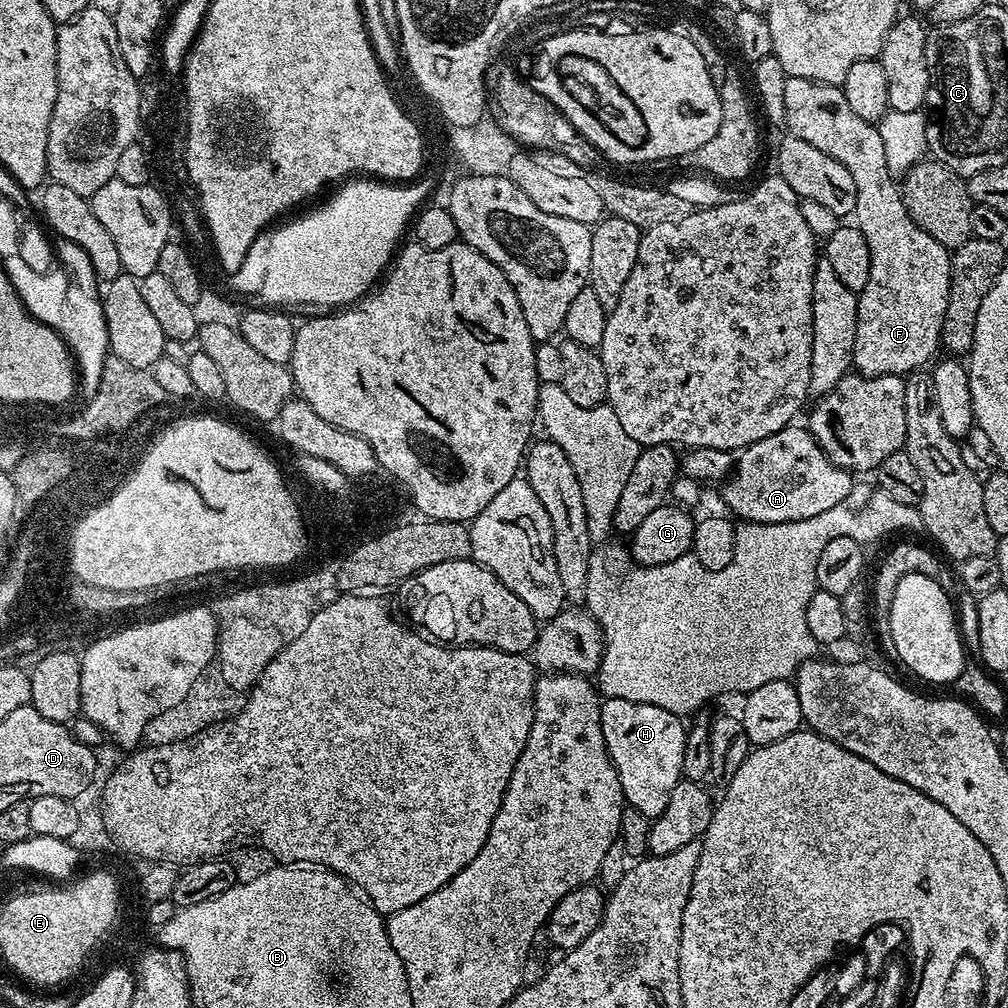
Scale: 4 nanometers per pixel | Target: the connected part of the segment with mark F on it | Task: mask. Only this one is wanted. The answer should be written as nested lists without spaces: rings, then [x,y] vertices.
[[[789,76],[782,115],[791,135],[802,138],[802,142],[810,142],[810,146],[818,146],[818,150],[830,154],[830,158],[838,158],[838,162],[842,162],[842,166],[846,166],[846,170],[850,170],[850,175],[854,177],[854,224],[866,238],[866,246],[870,246],[870,282],[866,282],[866,286],[858,293],[858,326],[852,360],[855,371],[861,376],[904,376],[923,369],[924,363],[937,355],[936,348],[938,352],[941,347],[940,331],[946,318],[952,277],[949,249],[934,242],[934,238],[930,238],[930,234],[926,234],[926,230],[922,230],[914,218],[910,218],[901,189],[887,168],[885,147],[882,146],[877,125],[858,118],[858,114],[850,110],[843,87]]]

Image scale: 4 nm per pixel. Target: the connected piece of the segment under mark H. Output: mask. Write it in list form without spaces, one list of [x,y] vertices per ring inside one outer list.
[[[607,698],[600,706],[602,738],[608,747],[608,756],[616,767],[618,782],[622,786],[627,807],[636,808],[643,816],[655,818],[666,810],[674,786],[682,779],[684,770],[684,747],[688,741],[686,724],[681,717],[646,702],[626,702],[626,698]]]

